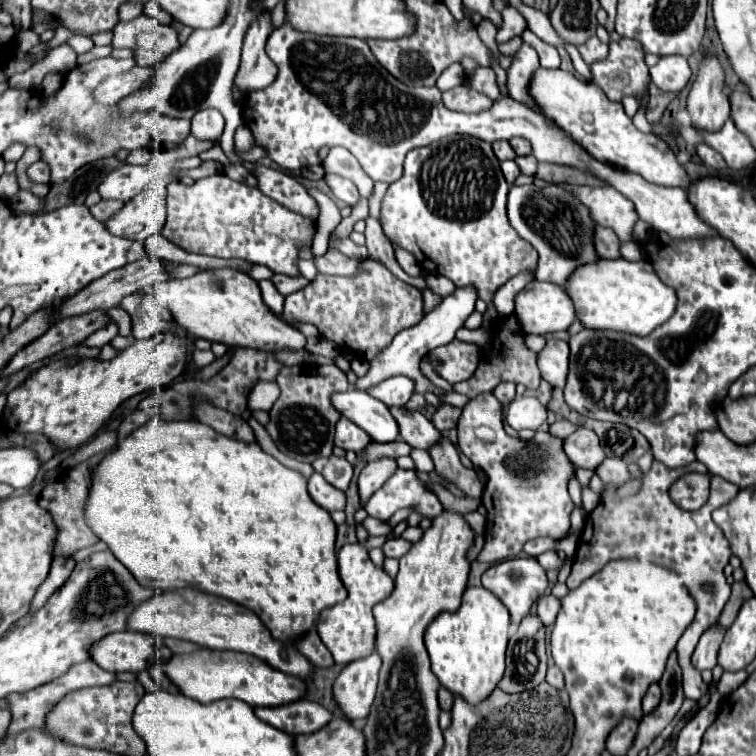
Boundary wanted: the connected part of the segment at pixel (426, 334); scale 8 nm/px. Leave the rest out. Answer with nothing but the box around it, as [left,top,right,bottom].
[356,288,478,398]

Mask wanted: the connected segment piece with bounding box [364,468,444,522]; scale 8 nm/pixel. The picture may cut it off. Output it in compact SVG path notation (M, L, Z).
M398 468L396 474L366 502L366 512L372 518L388 522L396 510L414 506L416 512L426 518L436 518L444 508L436 494L428 492L428 488L418 482L414 470Z

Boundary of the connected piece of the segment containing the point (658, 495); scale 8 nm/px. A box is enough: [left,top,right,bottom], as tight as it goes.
[566,462,738,700]

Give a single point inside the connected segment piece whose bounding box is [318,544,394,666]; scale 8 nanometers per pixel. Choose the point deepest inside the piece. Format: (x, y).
(347, 629)

